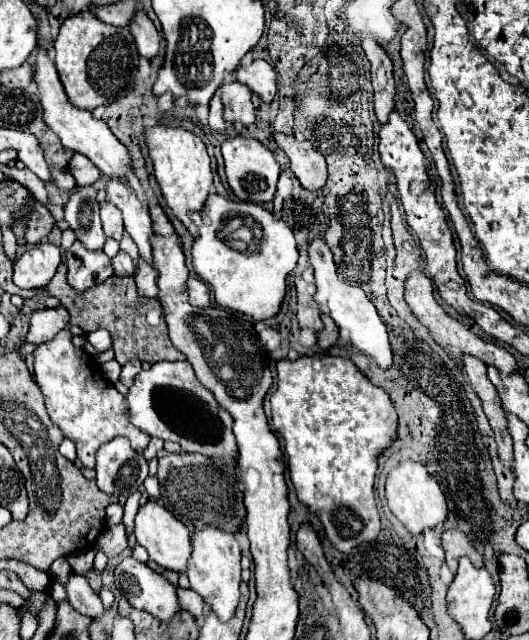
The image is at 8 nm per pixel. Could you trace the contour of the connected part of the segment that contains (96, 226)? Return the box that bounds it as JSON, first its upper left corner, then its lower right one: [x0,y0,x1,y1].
[63,186,105,250]

